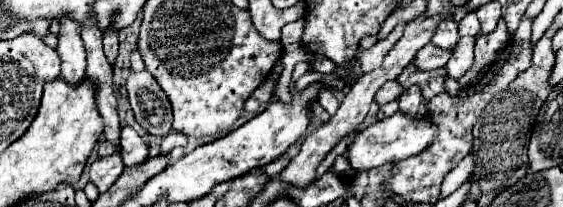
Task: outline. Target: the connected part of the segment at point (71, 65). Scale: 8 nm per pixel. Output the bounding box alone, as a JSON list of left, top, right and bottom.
[57,16,87,86]

